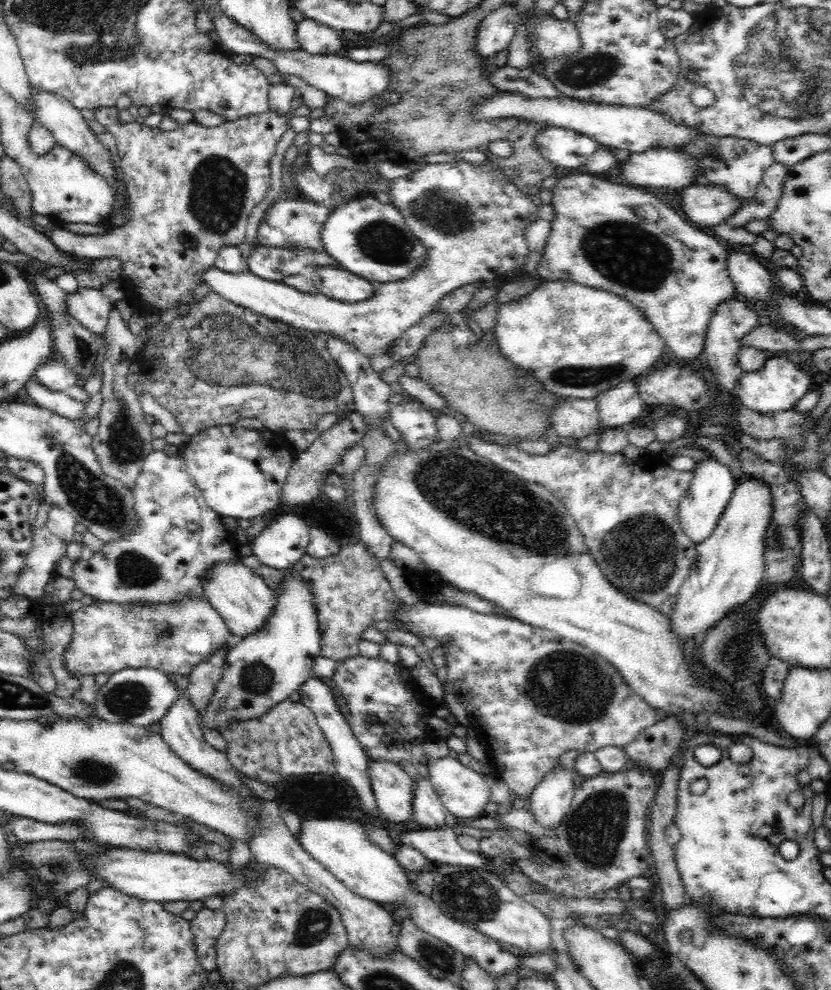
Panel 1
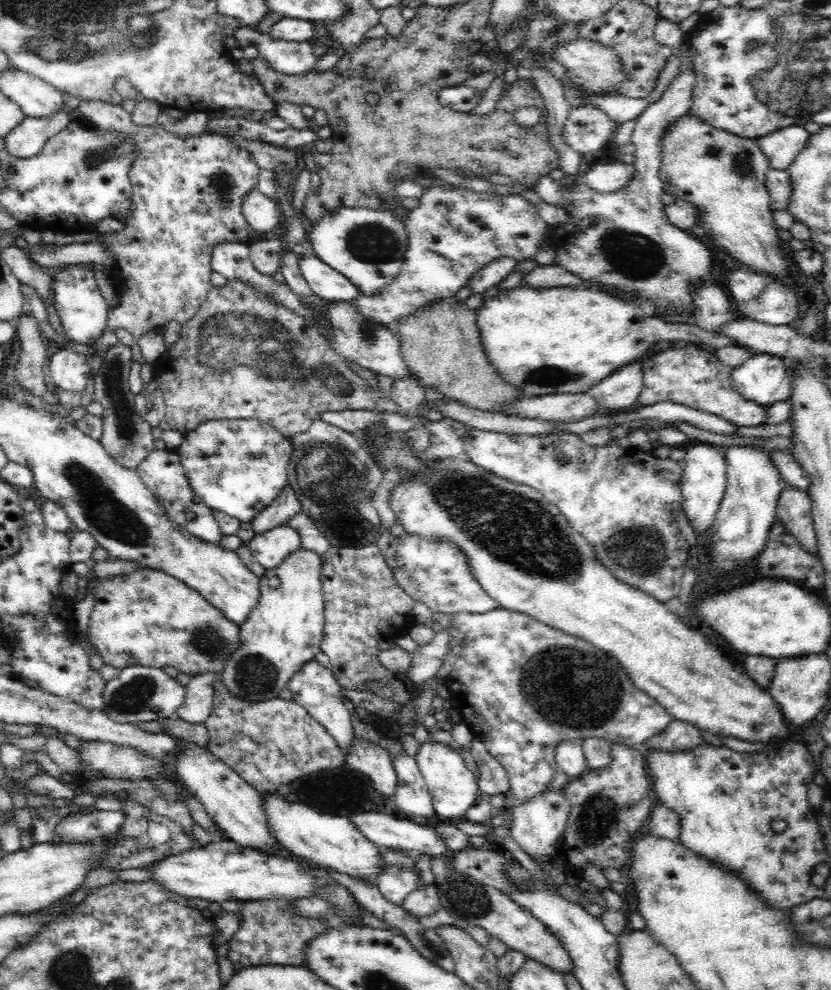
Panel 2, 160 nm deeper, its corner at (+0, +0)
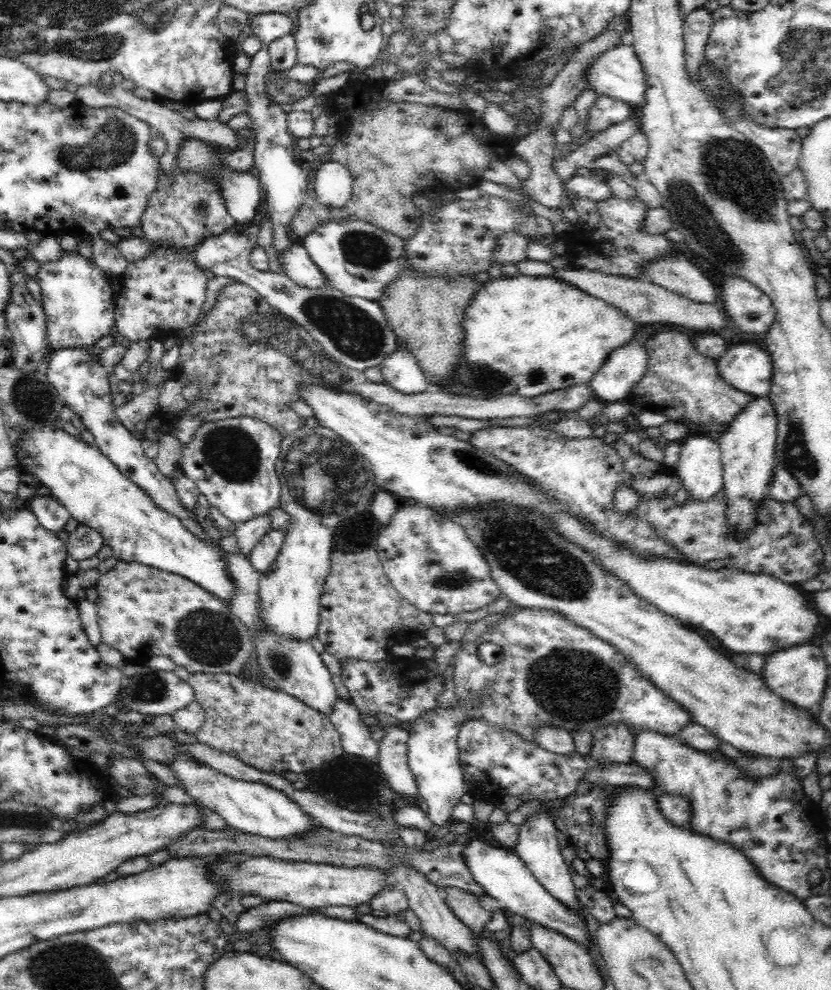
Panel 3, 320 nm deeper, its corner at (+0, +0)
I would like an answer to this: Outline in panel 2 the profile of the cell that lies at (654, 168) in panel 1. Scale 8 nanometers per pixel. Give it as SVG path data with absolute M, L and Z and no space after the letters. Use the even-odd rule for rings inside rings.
M625 163L588 164L583 170L582 180L596 193L620 190L634 174L634 167Z

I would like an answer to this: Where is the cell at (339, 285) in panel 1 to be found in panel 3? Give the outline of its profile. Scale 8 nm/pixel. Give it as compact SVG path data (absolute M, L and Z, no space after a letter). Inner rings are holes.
M290 244L284 252L278 254L277 262L284 269L282 274L288 276L297 286L320 289L329 284L323 272L312 263L302 245Z

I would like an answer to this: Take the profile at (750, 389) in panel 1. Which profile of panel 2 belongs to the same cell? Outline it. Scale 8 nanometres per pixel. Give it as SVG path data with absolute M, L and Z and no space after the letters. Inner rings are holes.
M750 353L740 366L732 369L730 380L736 392L764 408L770 407L772 402L786 401L786 398L792 394L788 362L770 354Z

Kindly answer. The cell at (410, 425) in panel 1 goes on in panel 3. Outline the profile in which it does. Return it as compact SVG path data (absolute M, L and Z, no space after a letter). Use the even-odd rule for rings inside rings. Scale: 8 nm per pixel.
M397 344L397 350L380 364L384 382L402 394L418 394L427 390L428 381L417 364L416 357Z

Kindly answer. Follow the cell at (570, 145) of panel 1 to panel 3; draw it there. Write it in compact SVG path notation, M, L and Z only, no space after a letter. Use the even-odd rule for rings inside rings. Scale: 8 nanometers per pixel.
M600 95L591 106L588 114L586 132L596 131L595 134L626 120L632 114L633 107L627 102L618 101L616 98Z

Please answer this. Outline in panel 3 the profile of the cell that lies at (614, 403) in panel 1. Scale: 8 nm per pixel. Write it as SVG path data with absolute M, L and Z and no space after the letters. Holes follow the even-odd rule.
M636 341L624 344L604 360L589 386L604 404L622 401L646 370L647 349Z

